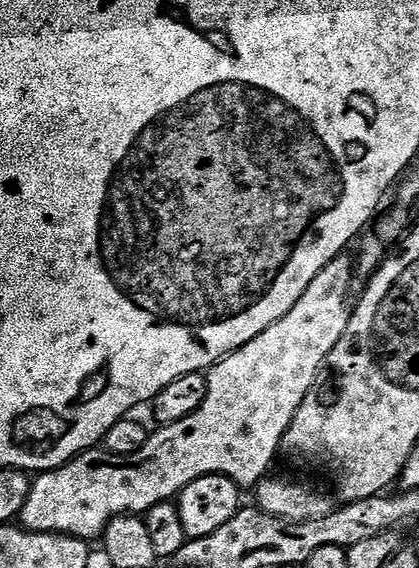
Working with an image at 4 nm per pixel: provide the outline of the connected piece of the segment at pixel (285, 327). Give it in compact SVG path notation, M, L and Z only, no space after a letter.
M349 255L337 256L308 286L306 293L268 330L264 330L252 342L230 353L209 369L206 381L208 394L196 410L180 422L159 427L150 432L142 451L134 456L113 456L105 450L81 452L62 468L43 472L33 477L20 517L21 527L28 532L55 532L61 536L74 536L77 540L94 542L103 535L105 528L116 516L144 514L152 506L173 501L179 492L205 476L229 476L239 489L253 489L267 475L274 455L282 448L282 439L300 410L300 402L319 383L318 370L325 364L328 354L340 342L350 321L351 305L346 305L350 287L354 284L354 268Z

